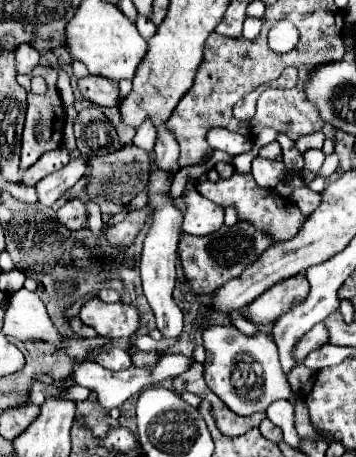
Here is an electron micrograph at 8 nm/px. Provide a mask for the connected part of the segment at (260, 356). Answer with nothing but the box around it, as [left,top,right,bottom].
[202,326,294,416]

